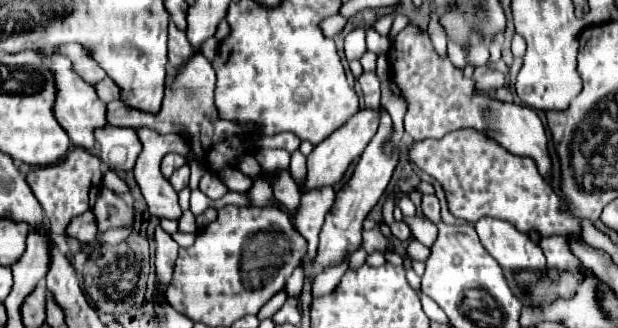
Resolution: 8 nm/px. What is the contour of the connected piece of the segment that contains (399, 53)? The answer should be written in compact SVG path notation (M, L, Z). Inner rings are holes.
M410 25L402 29L392 41L388 61L394 81L398 83L402 95L408 101L404 129L412 139L438 139L460 127L484 129L488 137L496 139L510 153L534 159L540 175L548 183L552 181L552 157L548 151L548 137L544 133L540 117L528 107L500 103L490 99L488 95L474 93L474 81L462 77L460 69L456 69L448 59L444 61L436 55L426 31L420 31Z

